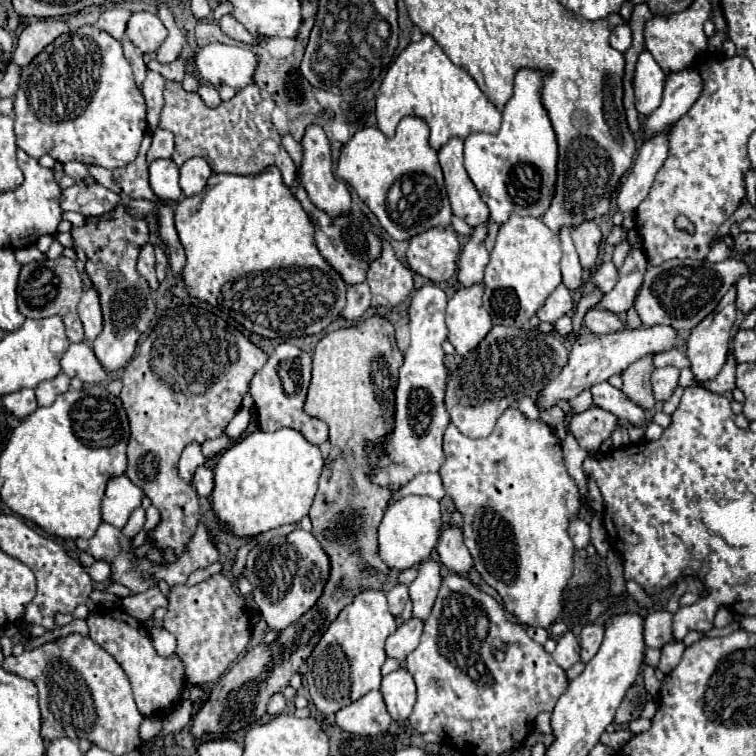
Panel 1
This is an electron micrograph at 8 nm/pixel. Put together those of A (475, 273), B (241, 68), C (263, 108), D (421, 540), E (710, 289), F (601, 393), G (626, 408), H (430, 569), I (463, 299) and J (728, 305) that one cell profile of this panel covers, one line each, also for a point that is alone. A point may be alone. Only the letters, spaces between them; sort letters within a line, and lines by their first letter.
A
B
C
D
E
F G
H
I
J

